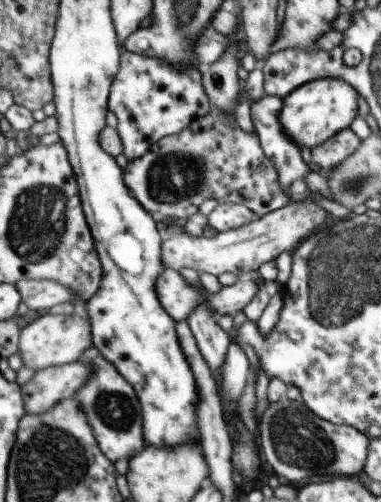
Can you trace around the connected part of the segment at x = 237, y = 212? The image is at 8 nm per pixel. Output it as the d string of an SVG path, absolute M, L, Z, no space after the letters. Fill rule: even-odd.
M223 202L207 216L208 224L218 233L247 225L256 218L258 218L257 215L241 202L238 204Z

